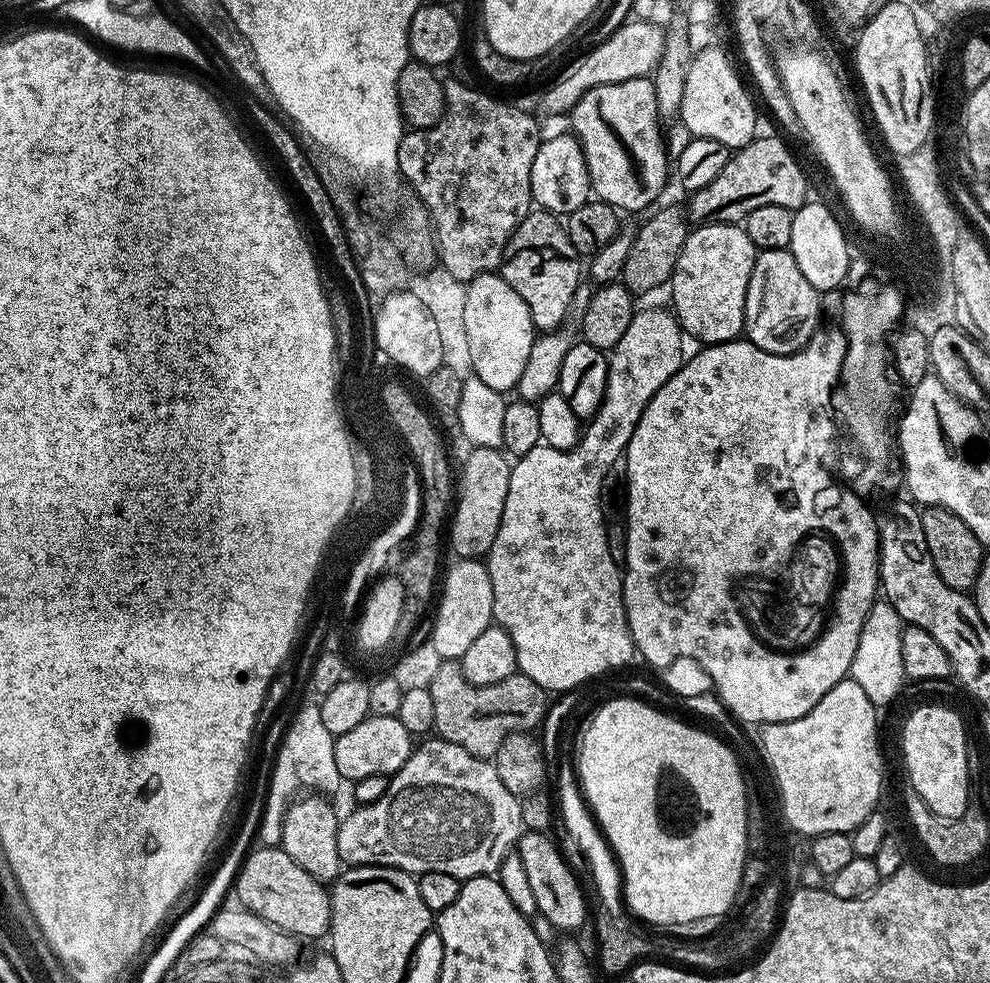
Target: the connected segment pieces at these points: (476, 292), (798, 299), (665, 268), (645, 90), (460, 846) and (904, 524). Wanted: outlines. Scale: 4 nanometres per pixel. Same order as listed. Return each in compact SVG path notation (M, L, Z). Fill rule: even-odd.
M499 271L483 272L467 281L466 333L470 342L470 372L495 392L511 393L517 387L522 370L529 361L531 347L538 330L530 318L530 310L521 296L500 277Z
M788 248L757 251L754 270L746 286L743 335L754 346L770 354L782 354L783 356L794 354L799 348L806 347L808 341L815 337L821 327L820 300L822 300L822 294L817 288L810 286L810 282L806 282L806 274L798 270L798 262L794 262L794 254Z
M676 204L670 205L669 208L659 208L651 213L653 216L640 229L635 229L630 254L626 254L622 283L633 294L652 292L663 284L665 287L671 281L678 266L678 258L682 254L682 246L690 231L690 221L681 205L680 208Z
M639 76L626 82L594 86L586 90L586 94L582 94L580 101L572 107L570 119L573 128L571 131L584 151L595 199L609 204L621 213L640 212L648 207L651 209L657 203L655 200L663 194L668 180L670 184L670 156L668 160L668 152L664 149L664 136L660 133L662 121L651 79Z
M428 739L413 751L397 772L392 773L382 798L353 807L353 812L340 820L336 842L341 861L348 866L371 864L400 868L413 874L445 872L457 876L461 882L499 873L502 862L517 847L522 835L521 801L502 786L495 763L470 754L449 740Z
M904 500L893 506L892 513L881 522L880 528L878 524L882 596L887 603L902 606L905 625L926 630L926 634L930 634L938 646L948 648L952 636L940 627L950 623L960 607L971 609L974 601L967 591L951 588L942 582L928 553L926 534L922 534L921 509L915 503Z

